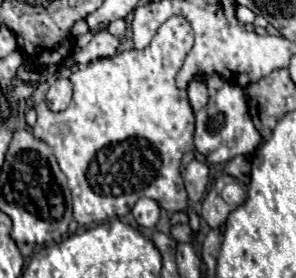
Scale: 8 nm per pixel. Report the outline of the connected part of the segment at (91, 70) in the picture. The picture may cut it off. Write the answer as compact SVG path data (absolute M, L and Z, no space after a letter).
M170 17L164 21L152 39L152 43L138 51L120 51L112 57L96 59L74 71L74 97L64 111L50 111L46 101L38 105L38 121L32 127L34 135L46 141L58 159L60 169L68 177L68 185L74 201L74 219L82 227L98 225L112 215L128 213L138 197L154 199L166 211L186 211L190 215L190 227L198 235L200 219L188 209L188 195L180 175L180 159L194 149L194 113L188 103L186 91L180 91L174 83L178 69L184 63L184 55L194 45L192 27L184 17Z

